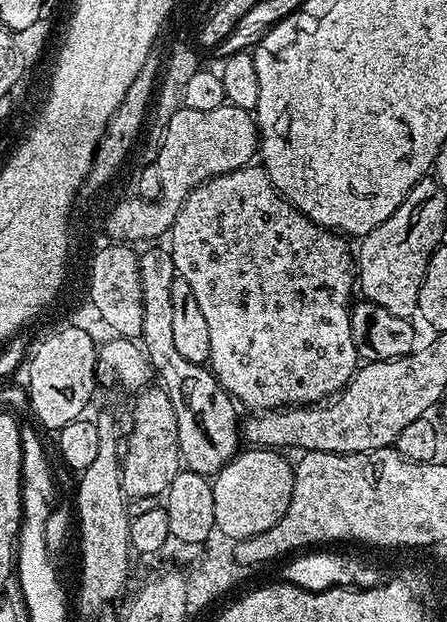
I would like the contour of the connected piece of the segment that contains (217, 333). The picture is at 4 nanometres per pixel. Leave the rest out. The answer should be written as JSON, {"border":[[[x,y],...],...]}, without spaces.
{"border":[[[250,163],[241,169],[202,181],[199,187],[195,187],[187,195],[183,207],[179,207],[179,215],[175,215],[173,228],[167,234],[167,248],[177,268],[177,276],[187,279],[199,308],[203,310],[207,335],[211,335],[208,368],[213,370],[219,384],[229,392],[238,406],[246,405],[246,410],[260,411],[288,409],[295,405],[320,405],[328,402],[334,395],[340,394],[353,378],[359,368],[359,358],[355,351],[355,339],[351,339],[349,296],[355,293],[355,257],[351,249],[349,253],[348,243],[350,244],[342,234],[334,233],[332,229],[324,229],[311,219],[307,219],[307,215],[300,213],[273,186],[264,168],[257,163]]]}

